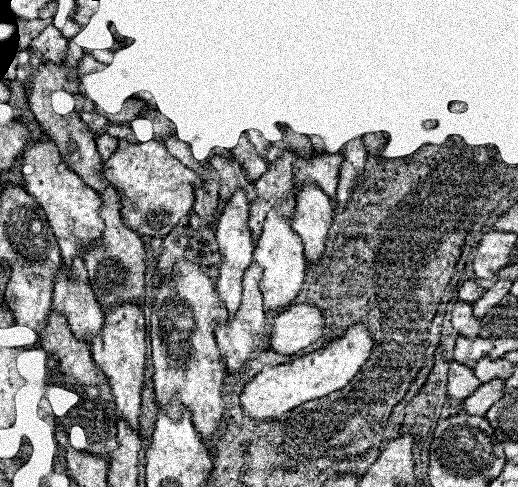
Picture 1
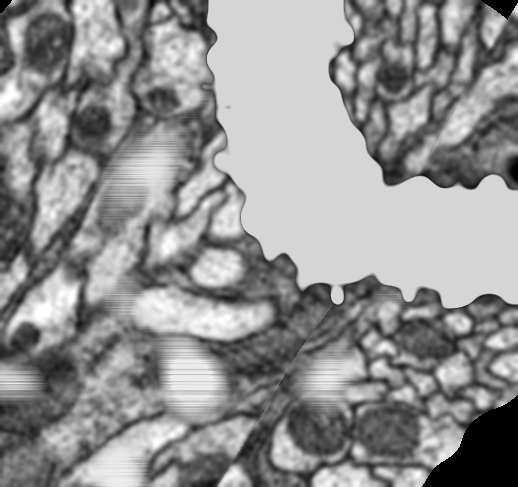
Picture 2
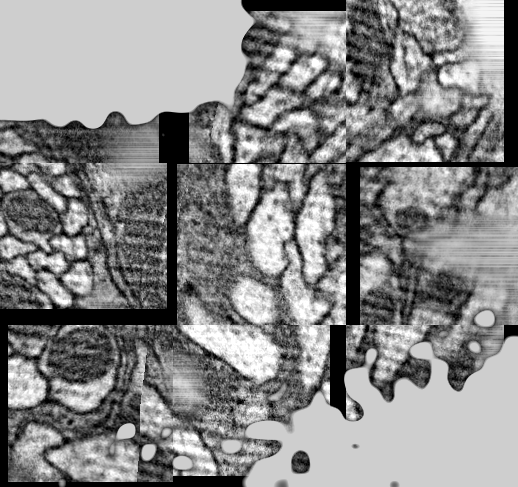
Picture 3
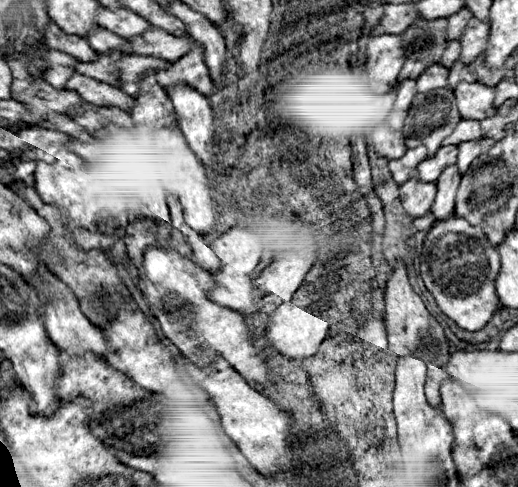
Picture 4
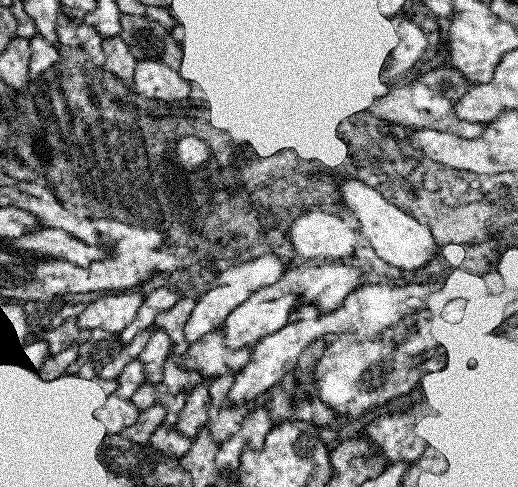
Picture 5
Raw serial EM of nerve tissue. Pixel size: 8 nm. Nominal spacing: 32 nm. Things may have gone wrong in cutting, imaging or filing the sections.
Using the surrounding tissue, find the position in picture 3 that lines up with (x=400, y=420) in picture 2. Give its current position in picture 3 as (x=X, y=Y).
(x=12, y=290)

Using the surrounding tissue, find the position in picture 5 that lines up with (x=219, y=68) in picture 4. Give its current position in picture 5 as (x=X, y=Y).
(x=177, y=291)

